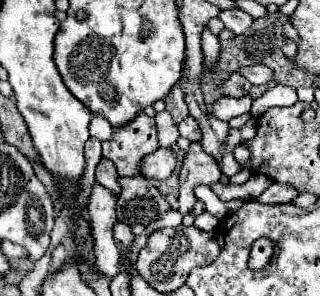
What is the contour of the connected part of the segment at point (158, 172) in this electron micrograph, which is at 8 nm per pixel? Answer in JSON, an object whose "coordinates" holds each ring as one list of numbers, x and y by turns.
{"coordinates":[[157,148,155,154,145,156,143,160,143,168,141,174,149,176,149,178,157,178,157,180,165,180,171,176,171,172,175,170,175,154,169,148]]}

